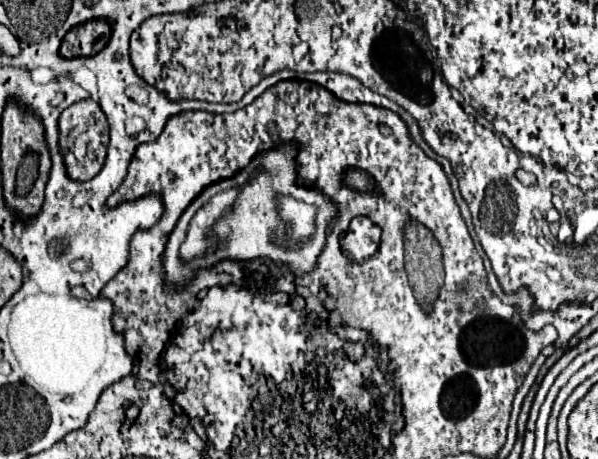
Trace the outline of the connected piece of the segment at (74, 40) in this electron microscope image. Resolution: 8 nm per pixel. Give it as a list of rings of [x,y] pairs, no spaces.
[[[104,20],[84,22],[72,28],[60,46],[62,58],[76,58],[76,56],[94,56],[98,54],[110,40],[110,24]]]

